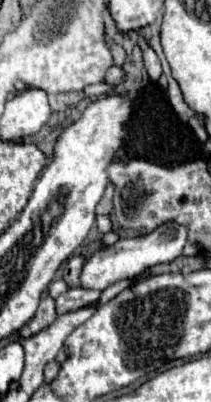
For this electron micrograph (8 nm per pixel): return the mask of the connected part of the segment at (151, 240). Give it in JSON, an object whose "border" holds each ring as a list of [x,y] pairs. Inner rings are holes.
{"border":[[[162,224],[160,228],[156,228],[156,232],[148,236],[140,236],[140,238],[120,238],[116,244],[94,252],[84,262],[82,272],[80,272],[80,286],[94,288],[94,290],[106,290],[110,284],[122,278],[134,278],[150,266],[168,264],[176,260],[182,254],[184,244],[186,244],[186,228],[180,228],[180,224]]]}

